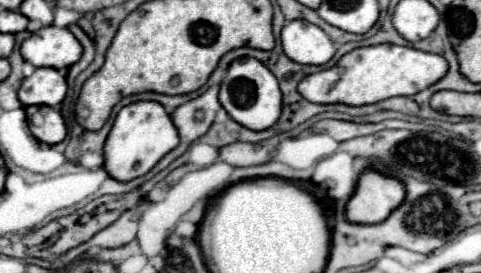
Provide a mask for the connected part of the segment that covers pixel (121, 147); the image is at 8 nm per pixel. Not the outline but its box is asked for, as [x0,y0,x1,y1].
[103,101,179,181]

